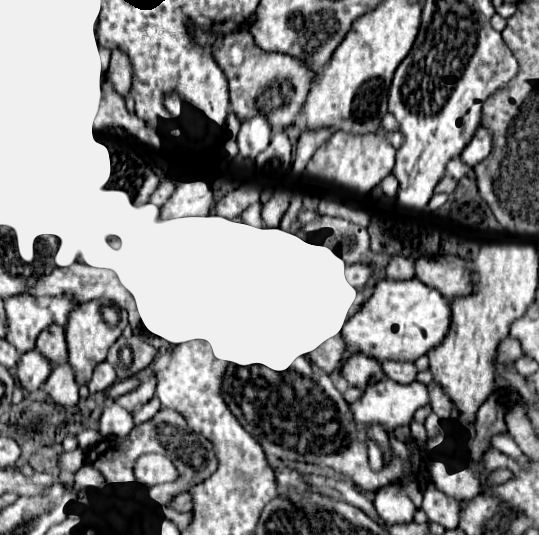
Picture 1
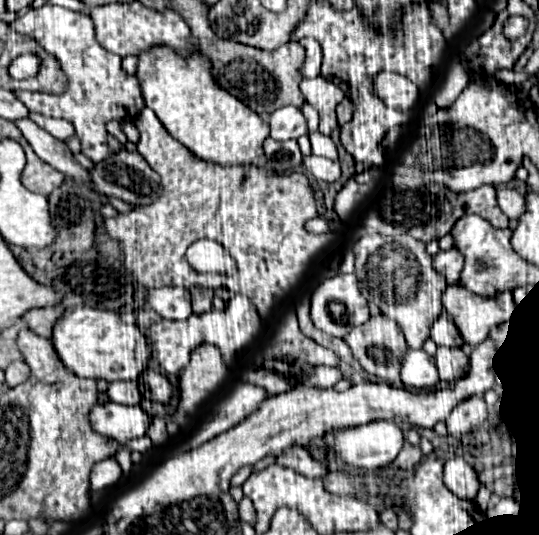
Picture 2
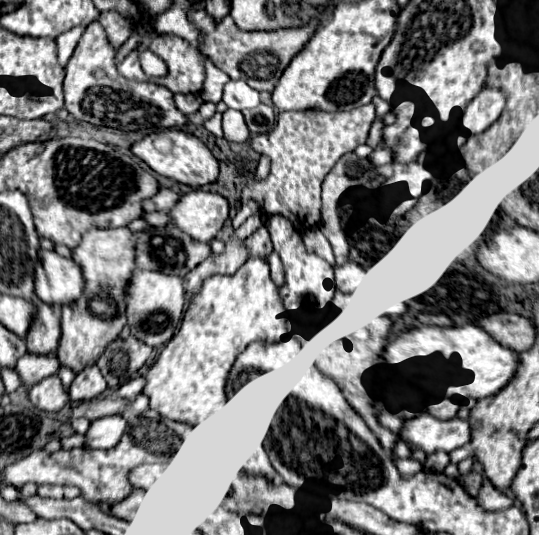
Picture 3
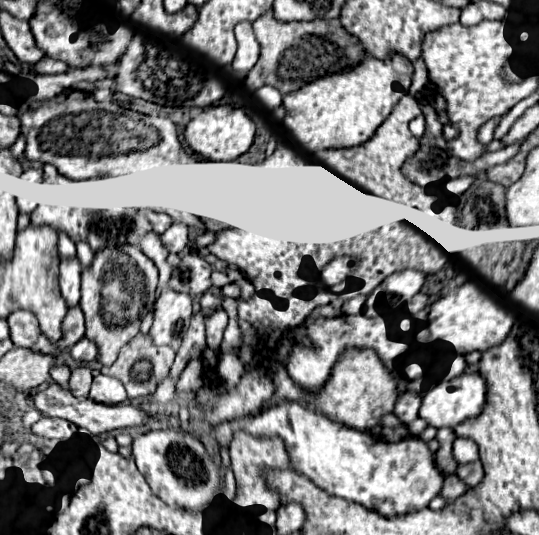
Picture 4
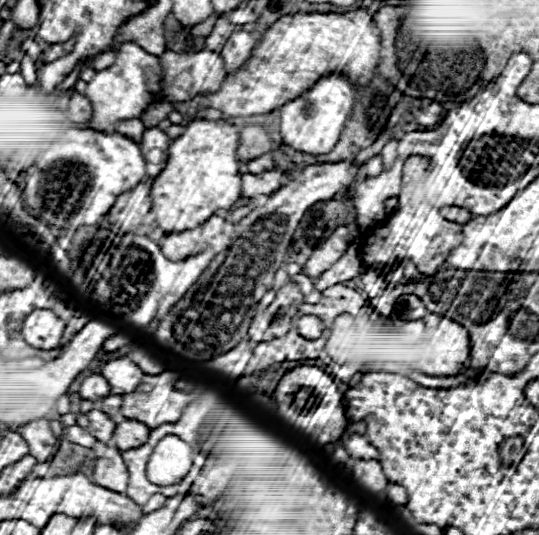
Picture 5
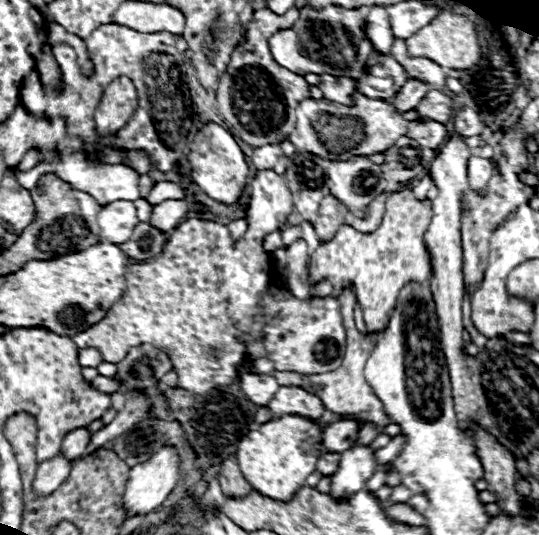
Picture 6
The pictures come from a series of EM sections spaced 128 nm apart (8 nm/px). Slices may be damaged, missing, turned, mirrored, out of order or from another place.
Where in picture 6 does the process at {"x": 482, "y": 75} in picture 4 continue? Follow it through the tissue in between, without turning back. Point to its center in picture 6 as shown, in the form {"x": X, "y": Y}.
{"x": 44, "y": 372}

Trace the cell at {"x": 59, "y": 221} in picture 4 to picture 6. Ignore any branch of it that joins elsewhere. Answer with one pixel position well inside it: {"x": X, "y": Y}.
{"x": 258, "y": 104}

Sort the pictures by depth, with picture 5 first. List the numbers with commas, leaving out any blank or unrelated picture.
5, 1, 3, 6, 2, 4

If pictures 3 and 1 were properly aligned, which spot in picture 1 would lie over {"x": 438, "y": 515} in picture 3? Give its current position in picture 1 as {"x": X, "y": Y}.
{"x": 412, "y": 480}

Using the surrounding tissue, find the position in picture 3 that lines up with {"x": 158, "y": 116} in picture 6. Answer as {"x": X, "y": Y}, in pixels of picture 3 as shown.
{"x": 145, "y": 101}

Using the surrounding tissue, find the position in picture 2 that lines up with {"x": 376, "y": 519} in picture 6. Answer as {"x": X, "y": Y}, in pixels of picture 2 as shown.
{"x": 99, "y": 457}

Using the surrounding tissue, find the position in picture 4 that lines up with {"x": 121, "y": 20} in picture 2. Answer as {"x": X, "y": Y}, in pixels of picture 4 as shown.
{"x": 424, "y": 15}

